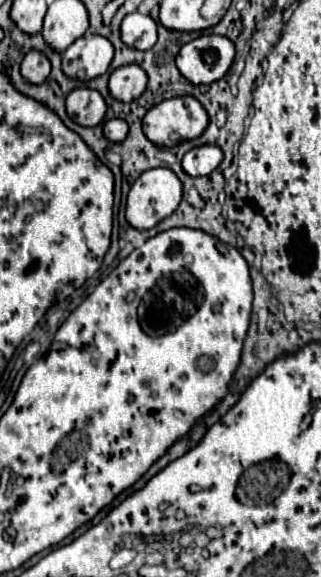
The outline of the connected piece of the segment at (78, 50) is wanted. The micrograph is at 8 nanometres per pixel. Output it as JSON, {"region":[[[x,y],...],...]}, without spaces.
{"region":[[[86,32],[62,52],[62,70],[70,78],[90,80],[104,74],[114,58],[114,46],[108,38]]]}

